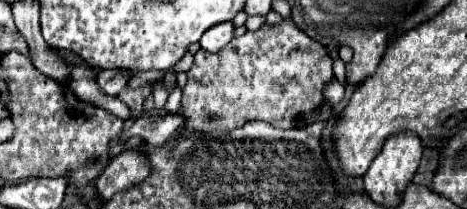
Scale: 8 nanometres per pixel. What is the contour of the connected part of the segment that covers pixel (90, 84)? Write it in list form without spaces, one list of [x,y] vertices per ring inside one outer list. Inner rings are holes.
[[[72,64],[72,84],[70,90],[84,102],[90,102],[102,110],[108,110],[116,114],[122,120],[130,118],[130,110],[124,102],[117,97],[104,94],[96,81],[94,70],[90,70],[86,64]]]

